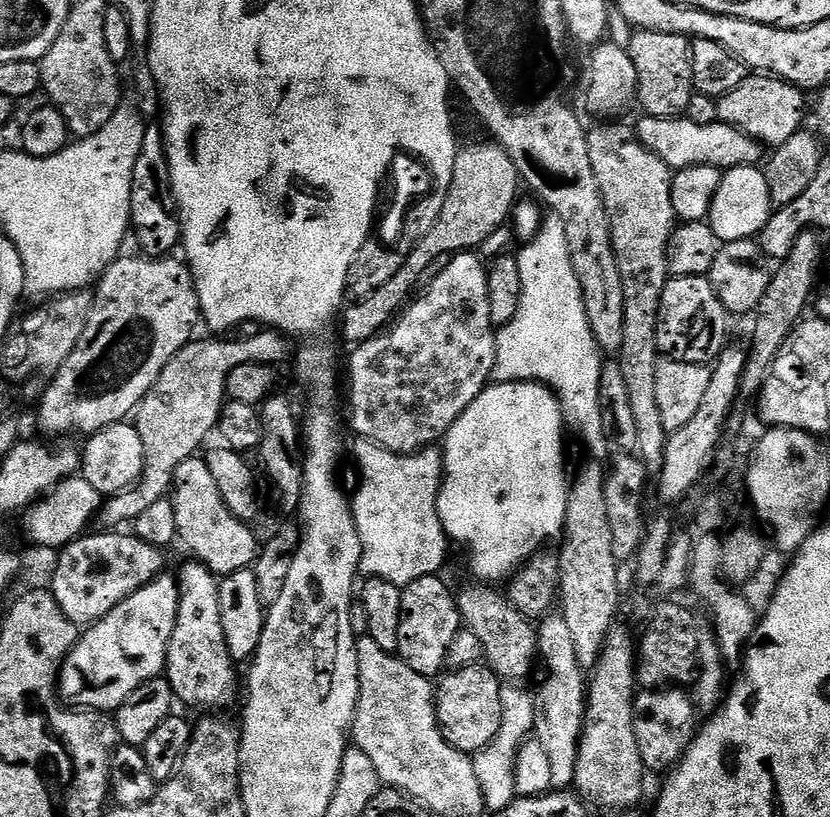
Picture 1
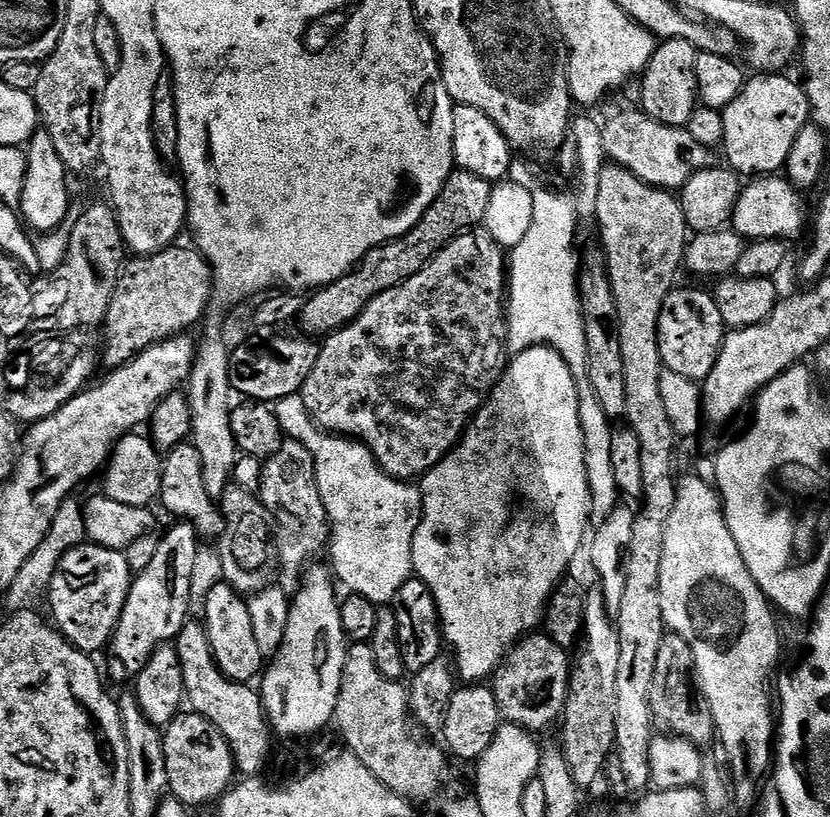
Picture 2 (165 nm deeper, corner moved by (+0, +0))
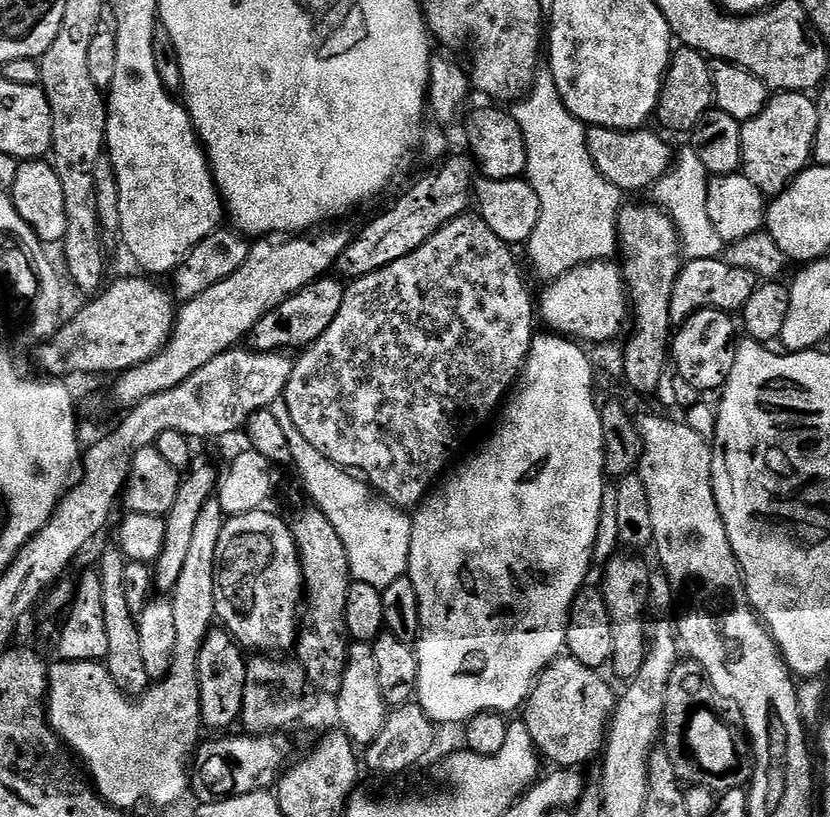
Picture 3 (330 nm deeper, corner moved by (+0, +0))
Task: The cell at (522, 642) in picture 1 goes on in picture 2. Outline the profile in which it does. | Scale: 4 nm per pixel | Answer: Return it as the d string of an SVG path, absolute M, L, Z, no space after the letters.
M529 634L504 657L490 680L501 717L507 723L540 734L543 728L559 721L564 714L568 683L572 677L569 653L546 634Z

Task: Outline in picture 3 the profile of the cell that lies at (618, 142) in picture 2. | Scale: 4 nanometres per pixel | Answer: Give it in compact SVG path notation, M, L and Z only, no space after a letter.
M588 128L588 150L594 166L621 193L647 193L673 165L674 149L663 140L663 135L655 136L648 131L614 132L609 128Z

